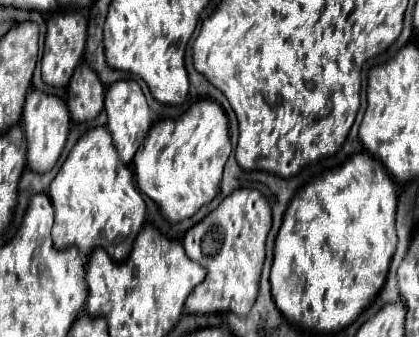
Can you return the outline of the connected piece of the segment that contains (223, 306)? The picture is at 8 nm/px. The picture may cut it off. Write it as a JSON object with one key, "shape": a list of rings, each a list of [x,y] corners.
{"shape":[[[237,189],[225,197],[215,211],[185,233],[183,247],[191,259],[207,269],[205,281],[191,291],[185,303],[187,313],[235,313],[247,315],[259,293],[259,279],[265,263],[265,241],[271,229],[271,205],[255,189]]]}

